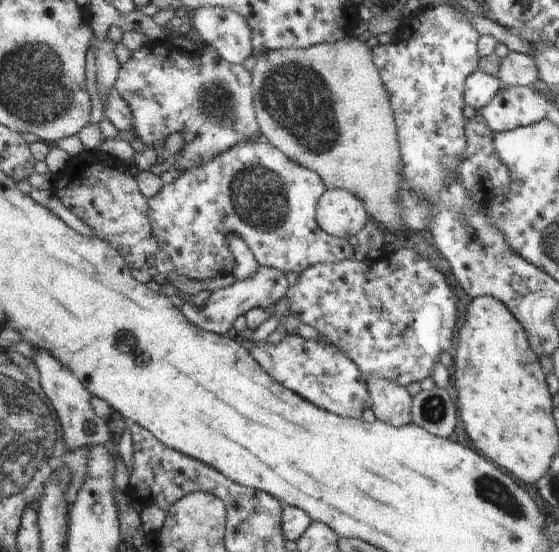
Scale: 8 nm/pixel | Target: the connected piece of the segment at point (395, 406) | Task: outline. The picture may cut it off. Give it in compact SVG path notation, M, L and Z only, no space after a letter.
M371 378L368 390L370 409L377 419L397 427L413 422L413 398L405 386L385 378Z

